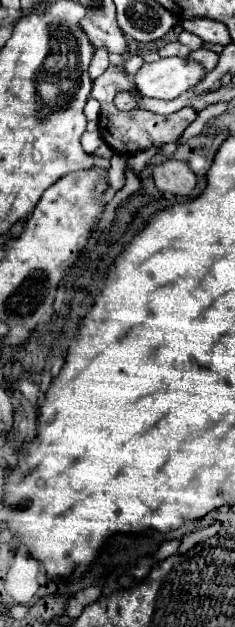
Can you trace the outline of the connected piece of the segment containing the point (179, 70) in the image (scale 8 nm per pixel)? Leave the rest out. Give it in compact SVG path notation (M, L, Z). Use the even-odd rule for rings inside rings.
M160 58L144 62L134 74L134 84L142 96L172 100L194 88L202 78L204 68L190 58Z

